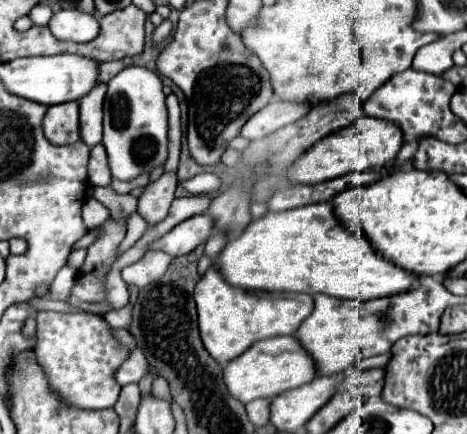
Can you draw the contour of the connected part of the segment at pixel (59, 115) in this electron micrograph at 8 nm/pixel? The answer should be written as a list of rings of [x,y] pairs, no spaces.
[[[60,103],[48,107],[42,129],[46,139],[52,145],[72,145],[80,139],[80,121],[78,121],[78,103]]]

